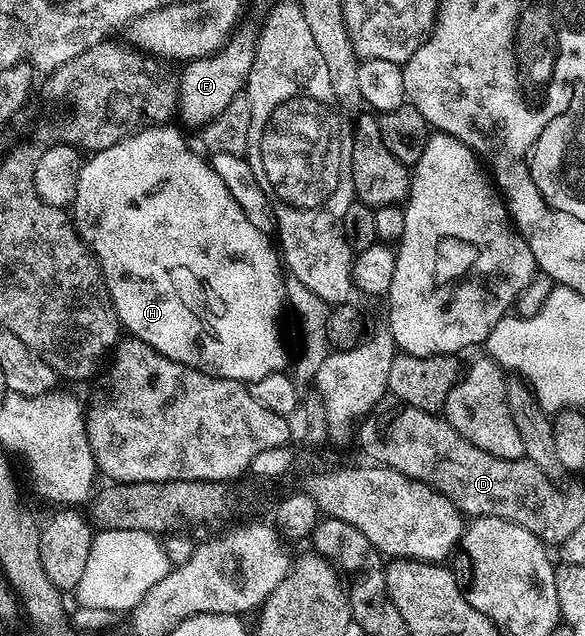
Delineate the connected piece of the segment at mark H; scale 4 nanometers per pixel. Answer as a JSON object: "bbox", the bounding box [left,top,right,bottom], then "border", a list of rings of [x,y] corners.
{"bbox":[70,125,286,385],"border":[[[161,125],[159,127],[143,128],[130,138],[123,139],[118,145],[114,145],[110,149],[102,149],[101,151],[95,152],[91,157],[85,158],[80,172],[78,173],[78,189],[76,190],[76,196],[74,197],[74,201],[70,208],[70,218],[75,226],[77,234],[80,235],[81,242],[83,242],[85,247],[92,252],[96,262],[100,264],[100,274],[104,277],[104,284],[108,290],[108,296],[112,298],[116,316],[120,318],[121,328],[123,328],[131,338],[140,339],[146,345],[153,347],[158,353],[162,353],[166,357],[170,357],[182,365],[196,367],[202,373],[206,373],[207,375],[217,375],[223,379],[238,379],[241,383],[247,385],[256,379],[266,377],[275,371],[284,371],[286,367],[286,365],[284,365],[284,343],[280,340],[280,310],[285,310],[286,307],[286,300],[284,297],[285,276],[283,274],[280,275],[280,271],[282,272],[282,259],[278,254],[277,248],[274,246],[273,240],[269,238],[267,234],[260,232],[258,229],[254,228],[253,225],[250,225],[246,213],[242,211],[234,197],[227,191],[222,183],[222,179],[220,179],[215,171],[213,171],[209,160],[205,157],[203,159],[200,155],[195,155],[195,153],[188,148],[187,141],[184,140],[183,133],[185,134],[185,132],[181,130],[179,126],[176,126],[177,128],[172,126],[173,125]]]}

